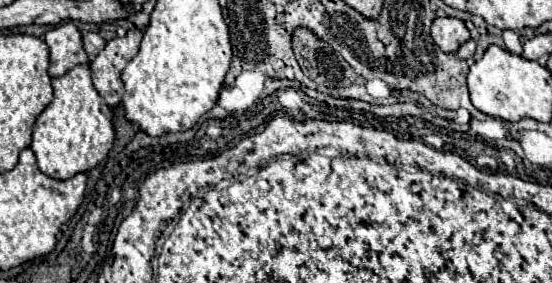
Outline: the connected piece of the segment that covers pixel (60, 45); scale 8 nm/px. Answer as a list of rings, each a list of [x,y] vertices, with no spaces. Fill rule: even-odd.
[[[73,22],[59,24],[43,34],[43,42],[49,46],[51,52],[51,66],[49,76],[63,76],[77,64],[87,64],[89,58],[83,50],[81,32]]]

